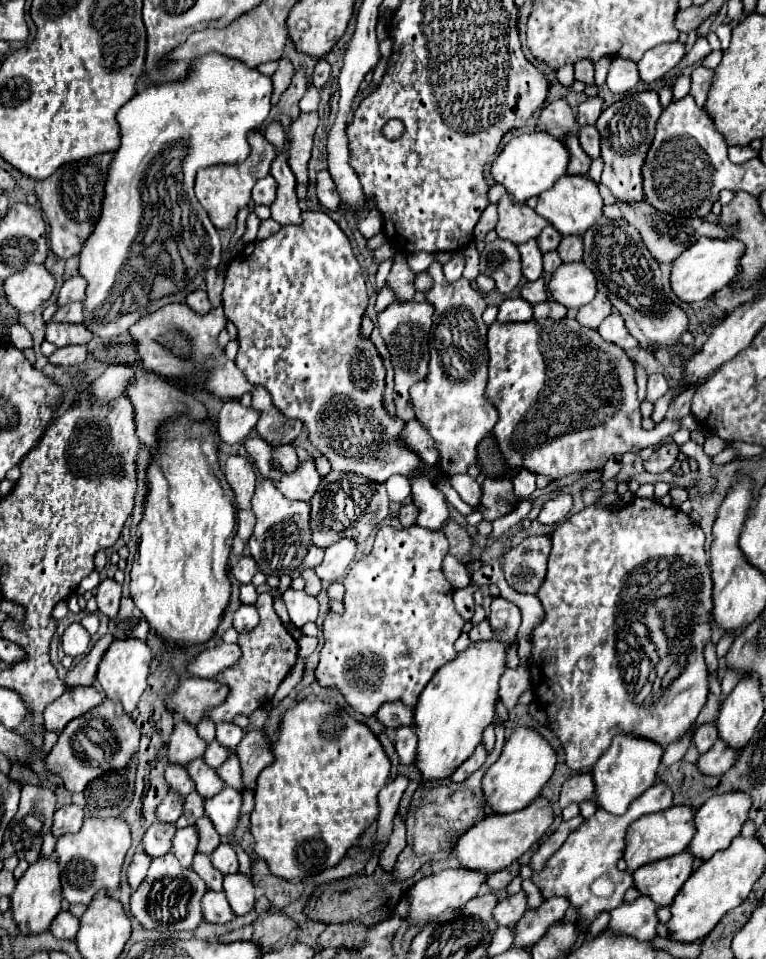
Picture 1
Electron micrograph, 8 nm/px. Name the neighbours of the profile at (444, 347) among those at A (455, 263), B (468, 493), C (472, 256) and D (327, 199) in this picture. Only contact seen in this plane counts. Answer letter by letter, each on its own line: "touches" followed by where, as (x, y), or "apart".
A: touches (447, 279)
B: touches (457, 474)
C: touches (467, 279)
D: apart

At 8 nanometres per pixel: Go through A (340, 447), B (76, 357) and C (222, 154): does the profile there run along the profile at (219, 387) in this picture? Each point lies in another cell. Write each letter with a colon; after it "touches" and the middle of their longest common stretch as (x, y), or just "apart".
A: touches (244, 373)
B: apart
C: touches (152, 312)

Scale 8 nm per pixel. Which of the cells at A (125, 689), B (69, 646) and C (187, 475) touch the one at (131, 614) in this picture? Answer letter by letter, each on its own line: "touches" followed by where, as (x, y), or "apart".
A: touches (130, 637)
B: apart
C: touches (140, 611)

